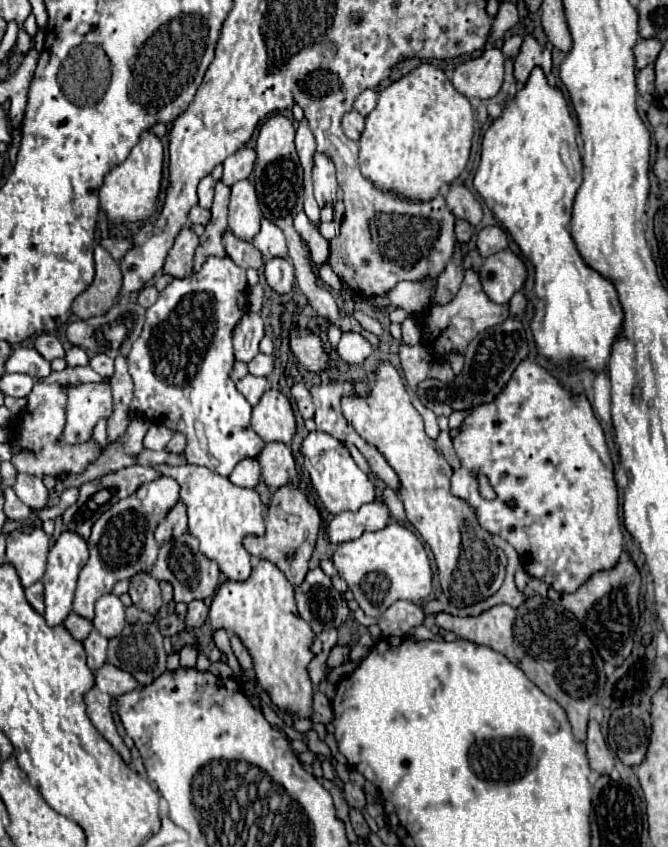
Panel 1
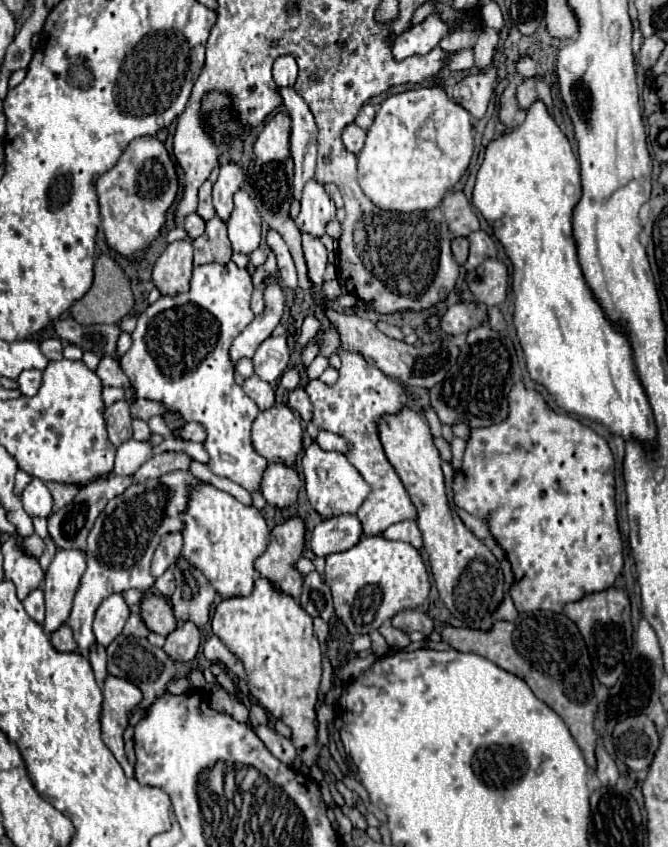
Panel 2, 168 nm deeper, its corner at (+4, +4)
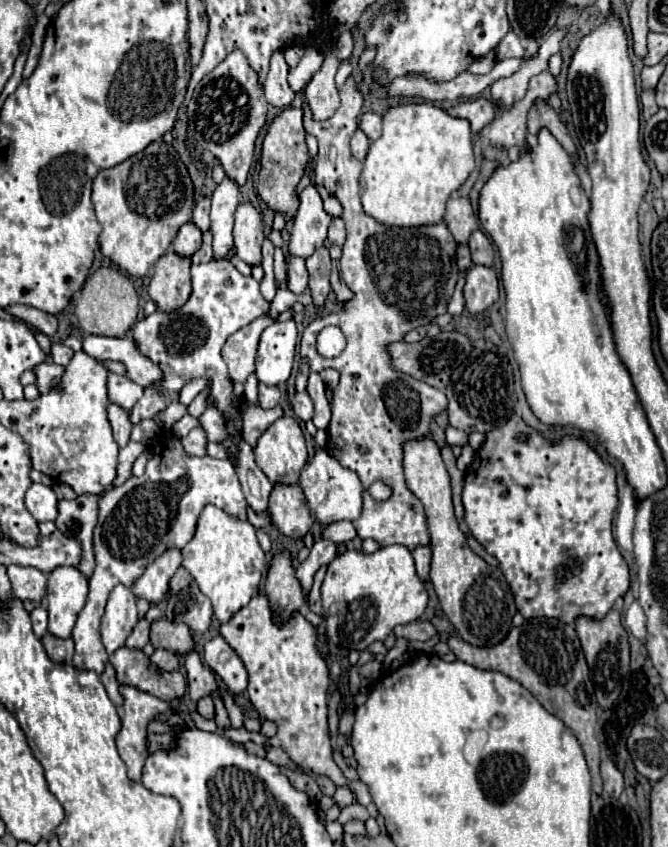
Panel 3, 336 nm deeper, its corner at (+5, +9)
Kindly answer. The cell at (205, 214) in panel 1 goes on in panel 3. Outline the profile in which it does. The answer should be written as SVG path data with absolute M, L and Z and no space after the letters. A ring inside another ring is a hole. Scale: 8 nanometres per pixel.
M194 223L182 225L178 237L174 239L174 251L180 257L192 257L202 245L202 233Z

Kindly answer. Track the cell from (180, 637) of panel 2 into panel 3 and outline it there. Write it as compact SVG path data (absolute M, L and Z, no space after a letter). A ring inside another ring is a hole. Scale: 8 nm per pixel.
M158 649L154 651L154 655L150 657L150 663L158 669L158 671L176 671L180 667L180 657L176 653L170 653L170 651L164 651L164 649Z

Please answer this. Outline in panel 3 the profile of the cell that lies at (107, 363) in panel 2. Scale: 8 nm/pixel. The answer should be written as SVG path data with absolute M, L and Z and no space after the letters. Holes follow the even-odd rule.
M110 373L108 377L108 397L110 403L130 411L134 407L134 401L138 401L138 397L142 397L142 387L136 385L134 381L130 381L128 377L120 377L116 373Z

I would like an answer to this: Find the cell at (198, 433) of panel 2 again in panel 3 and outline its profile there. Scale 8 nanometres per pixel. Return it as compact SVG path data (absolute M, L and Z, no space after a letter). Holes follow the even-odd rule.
M218 407L206 409L200 417L200 423L202 423L202 429L206 429L206 433L208 433L208 441L222 441L228 437L226 421Z

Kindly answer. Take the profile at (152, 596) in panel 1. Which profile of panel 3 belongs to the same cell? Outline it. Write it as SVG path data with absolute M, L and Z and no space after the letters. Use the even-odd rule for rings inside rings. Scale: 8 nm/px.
M166 619L152 623L150 643L154 645L154 649L168 649L168 651L174 651L180 657L188 655L194 649L194 639L192 639L190 627L170 623Z

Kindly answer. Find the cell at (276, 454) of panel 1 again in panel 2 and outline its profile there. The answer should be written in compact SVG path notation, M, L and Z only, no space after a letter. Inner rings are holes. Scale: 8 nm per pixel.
M271 462L263 474L261 480L261 492L263 498L273 506L289 506L297 500L301 488L299 474L293 466L287 466L283 462Z

